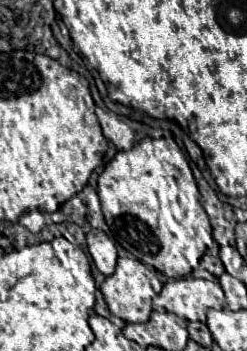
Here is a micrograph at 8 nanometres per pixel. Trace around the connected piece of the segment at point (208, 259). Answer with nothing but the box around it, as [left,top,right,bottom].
[201,254,225,277]

